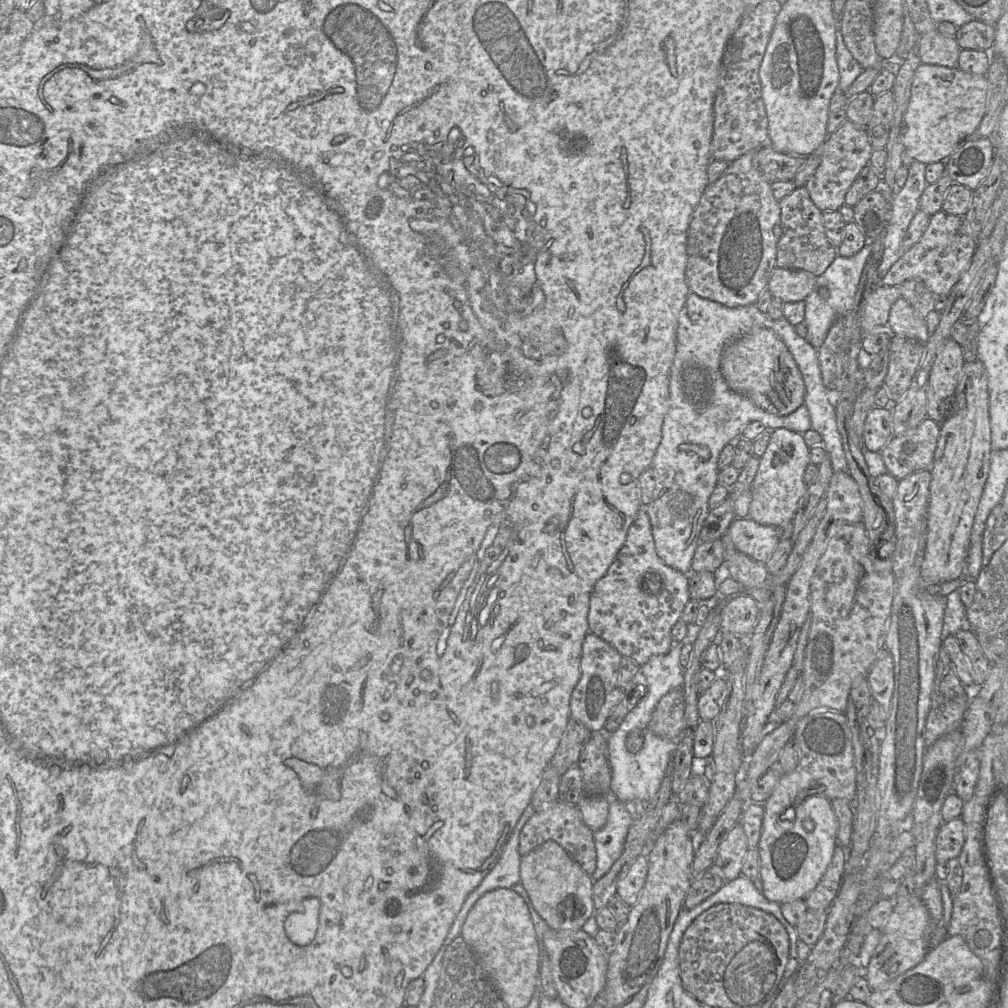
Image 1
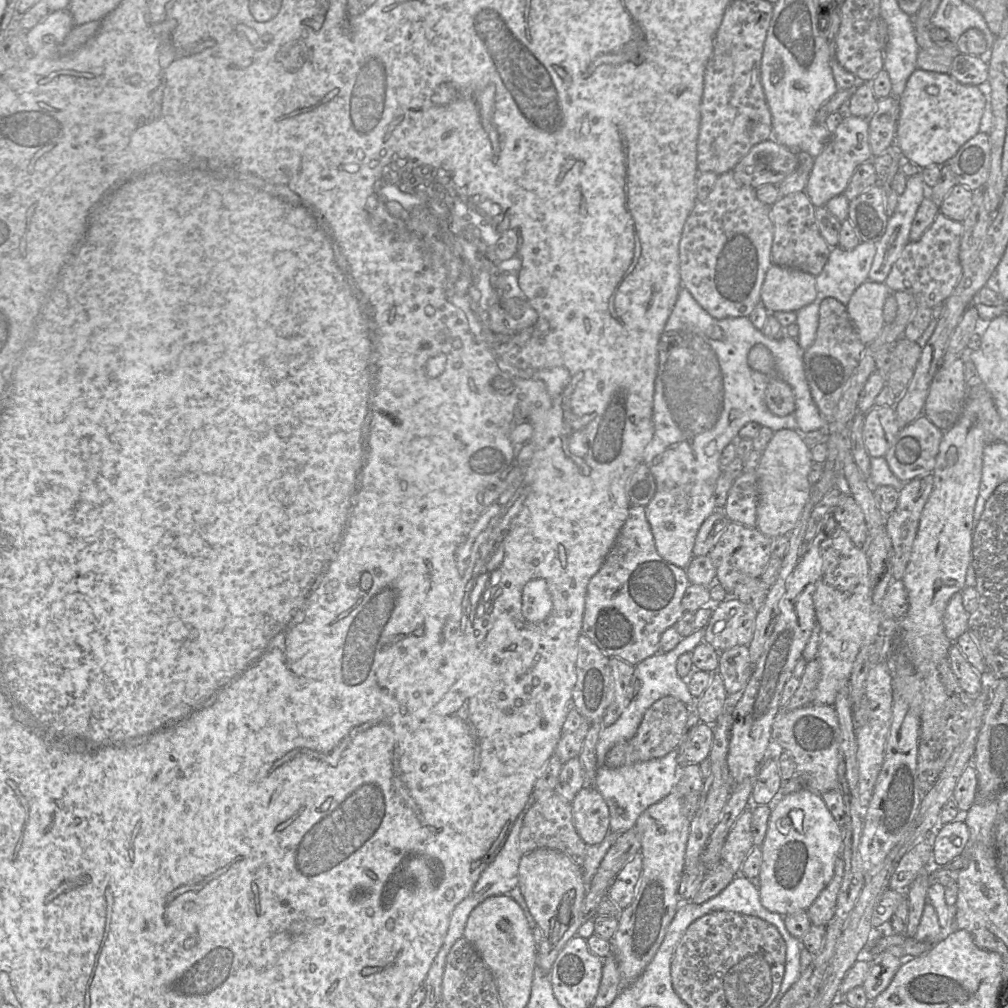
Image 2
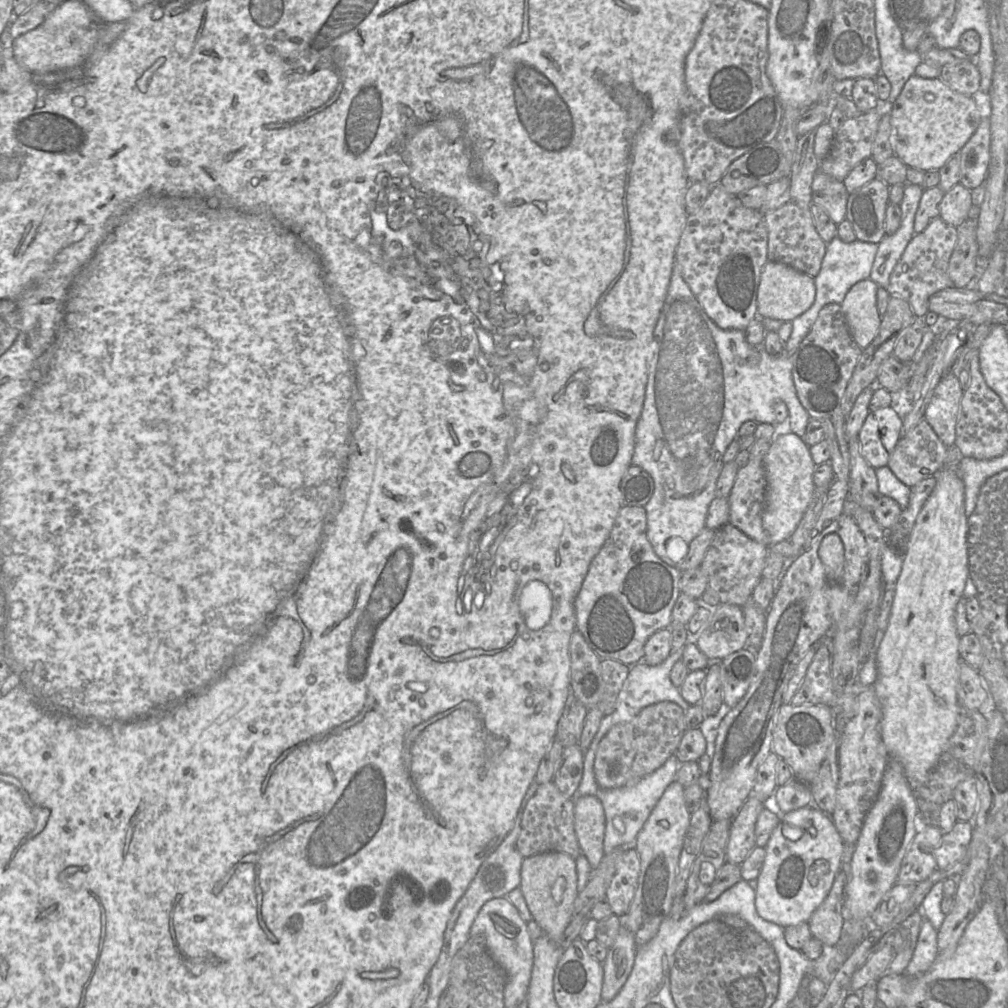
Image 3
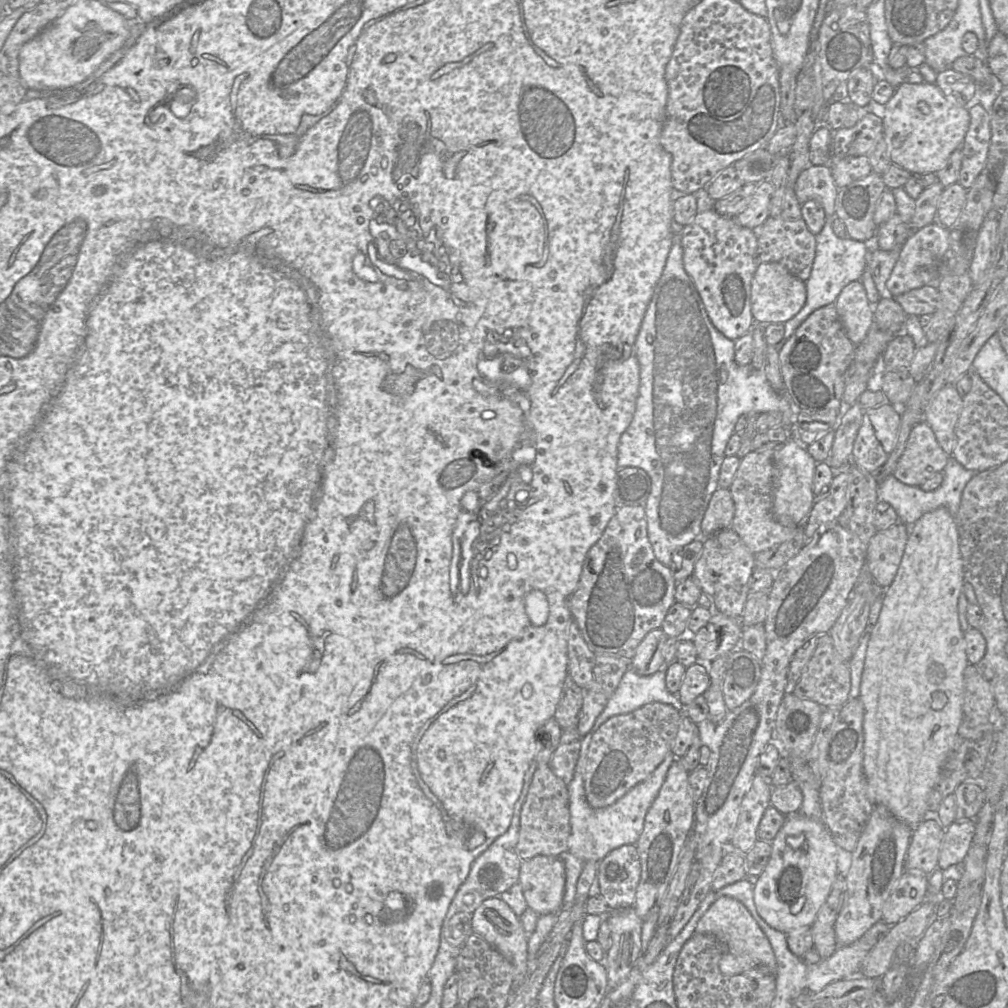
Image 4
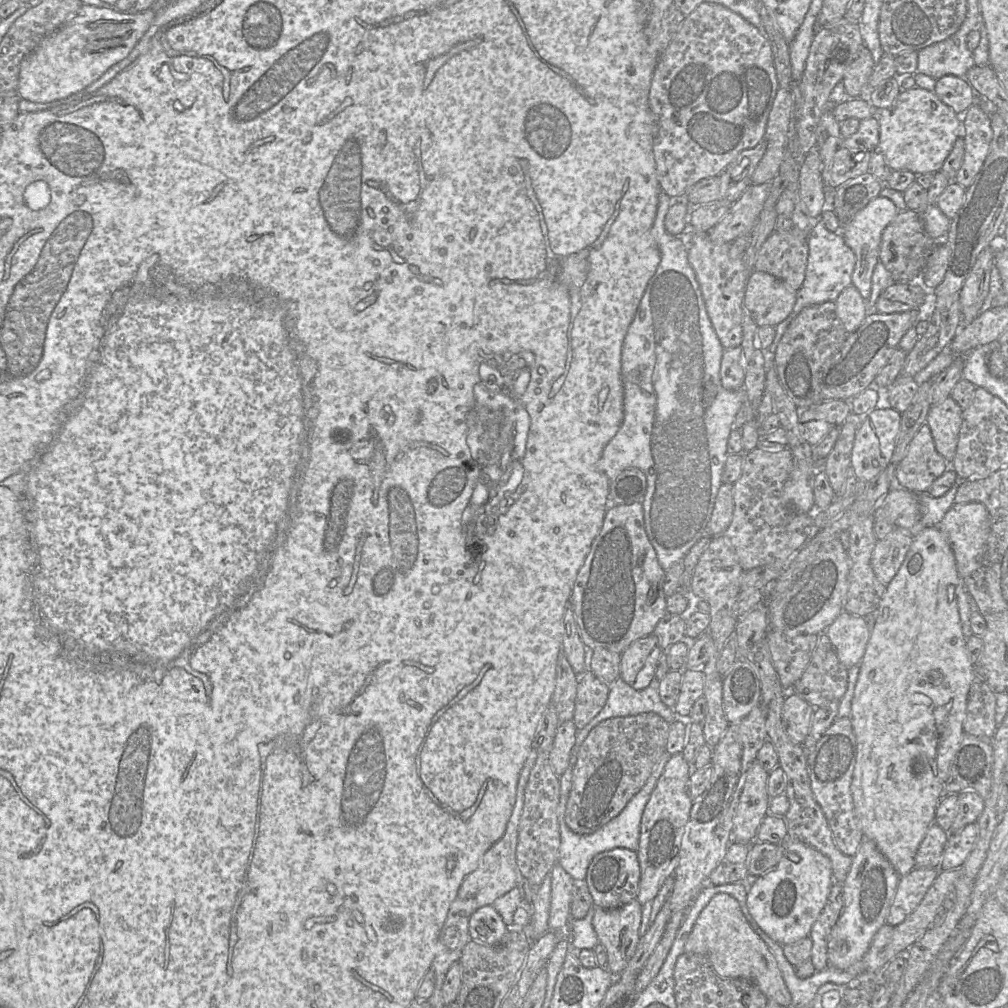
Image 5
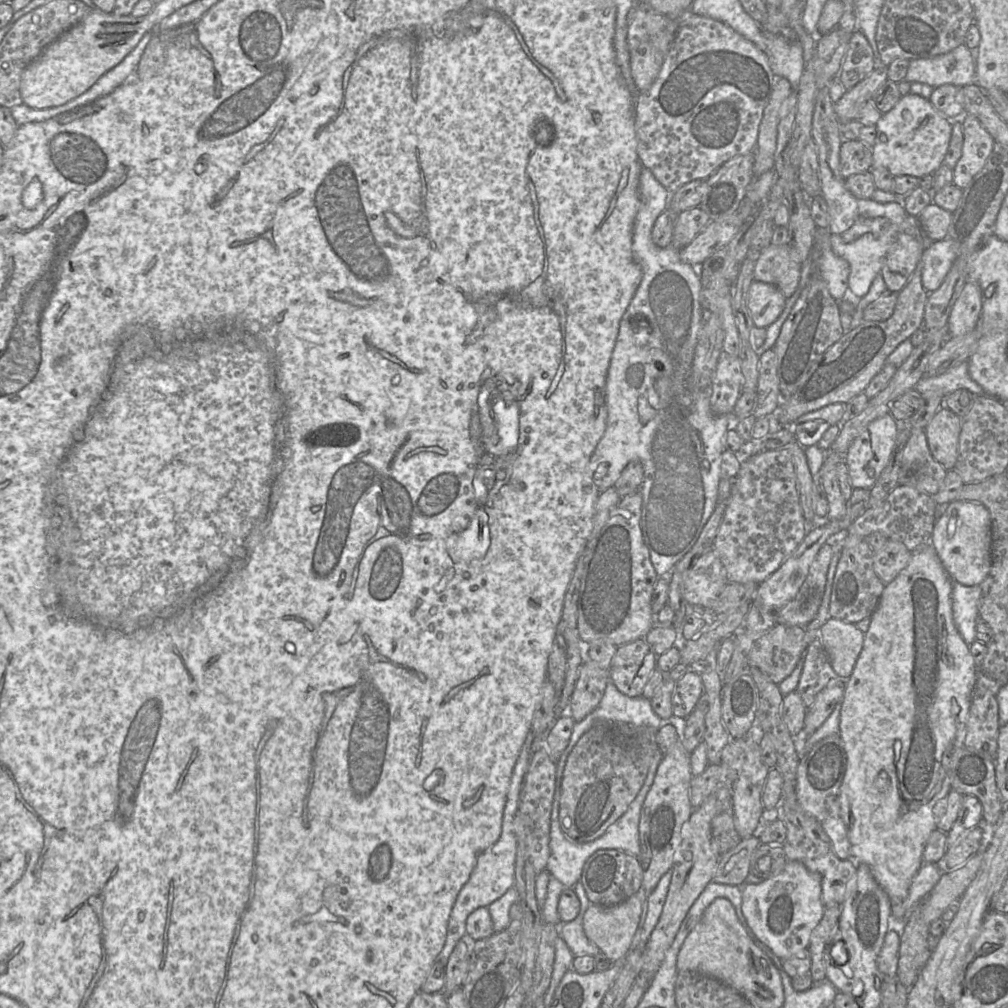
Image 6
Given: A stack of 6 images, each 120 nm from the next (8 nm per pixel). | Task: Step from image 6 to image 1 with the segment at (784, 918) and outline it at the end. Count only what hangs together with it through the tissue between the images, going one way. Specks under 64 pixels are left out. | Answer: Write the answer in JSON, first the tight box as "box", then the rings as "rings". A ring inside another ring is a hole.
{"box":[757,766,838,904],"rings":[[[798,766],[793,772],[783,773],[765,802],[757,849],[760,856],[759,877],[763,883],[763,895],[767,900],[783,904],[805,899],[827,870],[837,846],[838,820],[831,800],[823,793],[824,787],[821,783]],[[799,792],[807,792],[808,797],[796,804]],[[791,806],[796,812],[795,821],[782,821],[781,814]],[[805,820],[814,822],[812,831],[804,828]]]}

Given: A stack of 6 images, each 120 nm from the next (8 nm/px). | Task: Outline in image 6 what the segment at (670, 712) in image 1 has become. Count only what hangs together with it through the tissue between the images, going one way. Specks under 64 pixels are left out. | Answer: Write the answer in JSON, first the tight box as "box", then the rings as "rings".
{"box":[559,723,659,844],"rings":[[[596,723],[585,732],[570,752],[564,767],[559,806],[559,824],[572,842],[583,844],[602,836],[628,809],[640,791],[653,756],[659,747],[653,727],[635,728],[626,723]]]}

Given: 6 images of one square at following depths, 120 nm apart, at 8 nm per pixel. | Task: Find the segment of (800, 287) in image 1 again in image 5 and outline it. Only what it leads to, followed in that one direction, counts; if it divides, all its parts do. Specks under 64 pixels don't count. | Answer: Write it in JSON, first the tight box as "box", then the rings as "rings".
{"box":[743,272,796,327],"rings":[[[751,272],[743,304],[758,327],[778,325],[790,315],[795,301],[796,292],[778,278],[766,272]]]}

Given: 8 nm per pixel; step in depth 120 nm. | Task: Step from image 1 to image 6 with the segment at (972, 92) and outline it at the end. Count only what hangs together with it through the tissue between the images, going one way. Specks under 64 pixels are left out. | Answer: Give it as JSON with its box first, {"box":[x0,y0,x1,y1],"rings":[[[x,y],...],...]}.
{"box":[872,93,952,178],"rings":[[[912,93],[902,96],[891,110],[881,115],[875,127],[872,166],[882,166],[894,177],[910,175],[919,178],[933,174],[943,165],[951,139],[952,120],[935,109],[929,99]]]}

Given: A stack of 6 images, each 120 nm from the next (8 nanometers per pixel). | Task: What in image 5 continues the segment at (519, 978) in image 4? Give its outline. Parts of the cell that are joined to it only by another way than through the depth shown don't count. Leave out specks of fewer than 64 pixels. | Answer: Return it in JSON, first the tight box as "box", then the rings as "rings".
{"box":[469,905,507,945],"rings":[[[492,905],[479,908],[469,919],[470,940],[483,945],[499,943],[507,932],[507,925]]]}

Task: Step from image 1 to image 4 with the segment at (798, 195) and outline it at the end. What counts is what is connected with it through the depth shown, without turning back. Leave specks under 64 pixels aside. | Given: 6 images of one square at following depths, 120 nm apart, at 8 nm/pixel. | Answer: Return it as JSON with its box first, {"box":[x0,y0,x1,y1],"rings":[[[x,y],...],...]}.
{"box":[757,215,816,281],"rings":[[[781,215],[769,217],[757,230],[757,261],[777,262],[802,281],[810,277],[816,254],[816,235],[807,227],[803,218],[785,219]]]}

